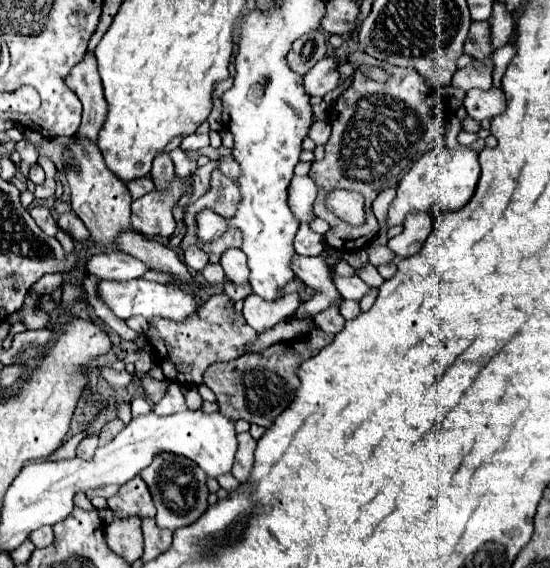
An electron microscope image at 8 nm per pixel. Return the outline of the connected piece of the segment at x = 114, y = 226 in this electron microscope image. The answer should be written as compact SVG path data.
M78 136L72 138L68 144L68 150L62 156L64 164L64 178L70 186L72 196L72 210L76 216L86 224L90 230L94 242L104 248L114 248L114 238L128 230L130 226L130 204L132 196L122 180L118 180L104 162L104 156L100 154L96 144L88 144L88 140L78 140Z

